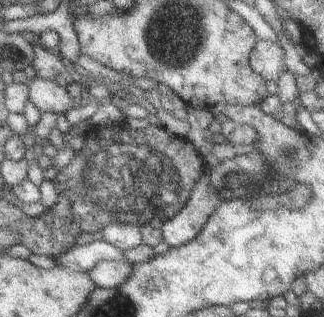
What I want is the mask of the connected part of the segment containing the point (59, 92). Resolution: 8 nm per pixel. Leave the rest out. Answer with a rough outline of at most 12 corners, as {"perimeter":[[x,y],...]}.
{"perimeter":[[53,80],[26,82],[28,100],[40,111],[65,113],[72,103]]}

